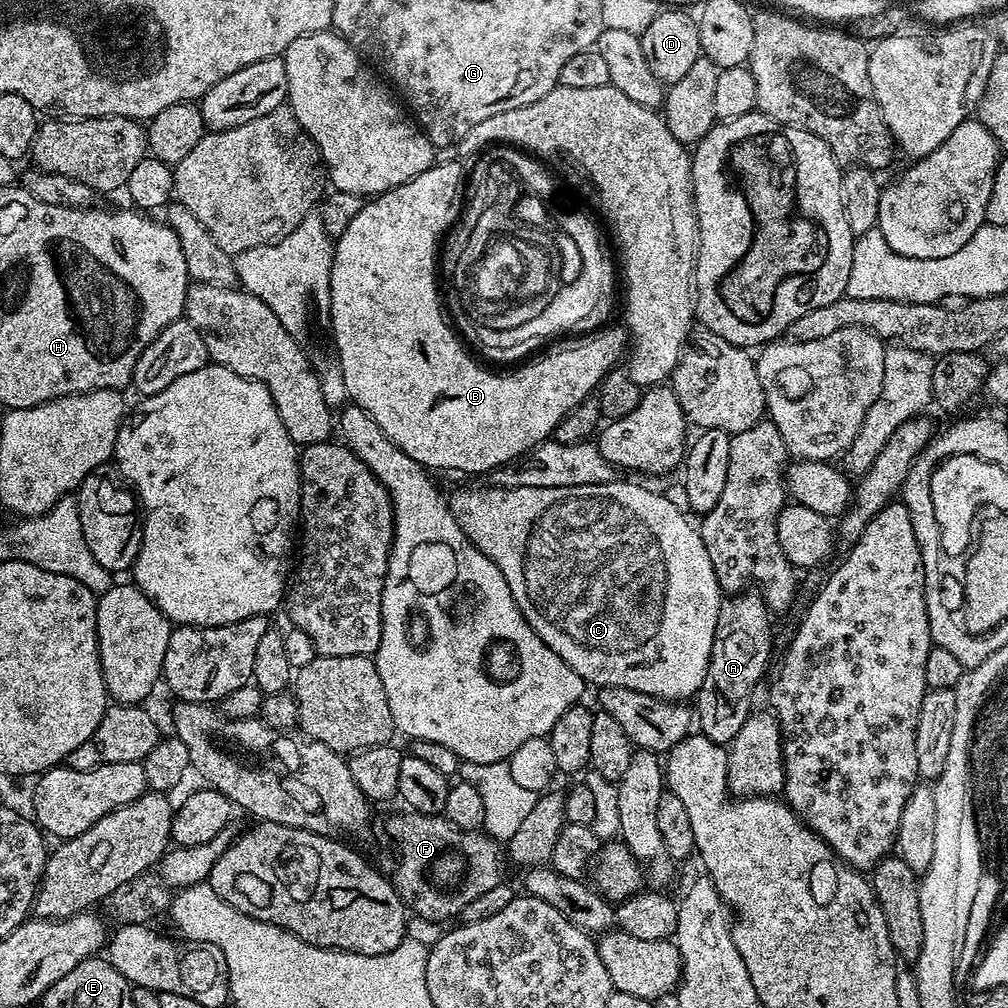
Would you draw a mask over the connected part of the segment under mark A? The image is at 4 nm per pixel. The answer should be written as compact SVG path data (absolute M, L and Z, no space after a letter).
M752 590L729 595L721 603L706 678L702 678L702 686L694 697L699 735L710 738L710 742L721 746L731 744L734 734L738 734L753 711L752 691L759 686L772 656L772 628L768 625L768 616L770 609L763 596Z

